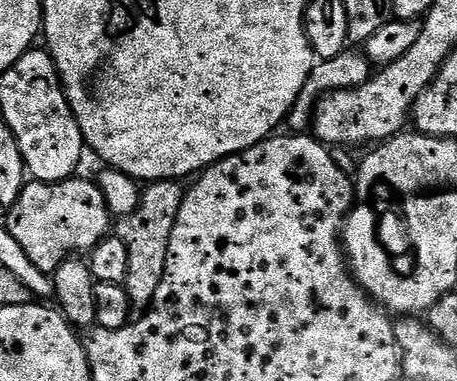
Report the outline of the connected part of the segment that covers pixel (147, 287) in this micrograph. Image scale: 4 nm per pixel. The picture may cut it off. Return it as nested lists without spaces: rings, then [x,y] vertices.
[[[178,181],[149,182],[142,190],[142,202],[136,211],[117,222],[116,235],[124,239],[124,247],[128,247],[128,275],[124,284],[135,314],[141,315],[153,305],[156,291],[160,291],[160,283],[166,274],[168,243],[184,196],[183,186],[180,186]]]

